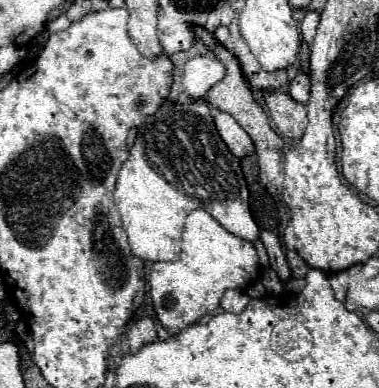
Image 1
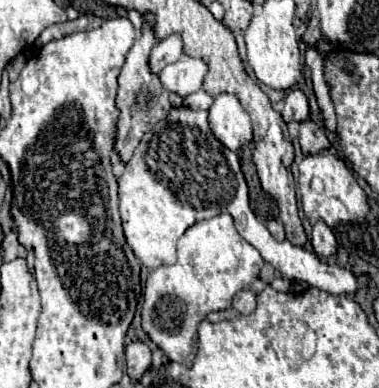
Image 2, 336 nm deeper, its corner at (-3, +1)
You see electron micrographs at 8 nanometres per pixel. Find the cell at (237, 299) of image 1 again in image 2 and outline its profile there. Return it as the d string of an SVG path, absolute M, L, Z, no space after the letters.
M239 291L235 297L233 297L233 307L241 313L241 315L249 315L255 311L257 307L257 301L255 301L255 295L251 291Z

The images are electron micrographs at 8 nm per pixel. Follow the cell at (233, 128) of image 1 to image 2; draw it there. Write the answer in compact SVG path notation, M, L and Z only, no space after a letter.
M229 93L215 97L215 101L211 103L209 127L211 133L231 151L237 151L253 139L251 119L247 111L241 107L239 99Z

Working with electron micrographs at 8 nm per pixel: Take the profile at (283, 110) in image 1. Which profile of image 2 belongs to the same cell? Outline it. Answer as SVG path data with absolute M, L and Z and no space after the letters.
M307 119L307 121L301 123L299 145L303 149L303 155L315 155L315 153L327 151L331 147L331 143L327 141L325 133L321 131L321 127L317 123L313 123L311 119Z

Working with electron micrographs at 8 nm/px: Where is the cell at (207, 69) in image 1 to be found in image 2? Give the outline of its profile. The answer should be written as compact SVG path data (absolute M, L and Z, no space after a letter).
M183 55L179 61L167 65L159 73L159 79L167 91L177 93L179 97L185 97L201 89L205 73L207 73L207 65L201 59Z

